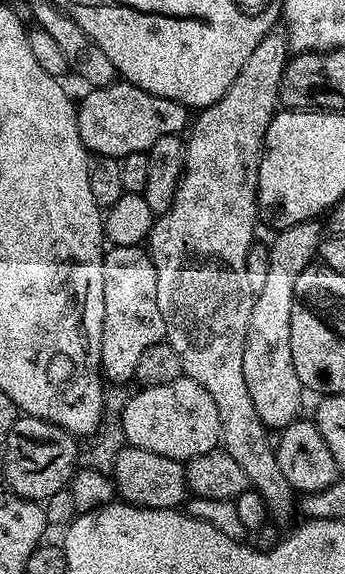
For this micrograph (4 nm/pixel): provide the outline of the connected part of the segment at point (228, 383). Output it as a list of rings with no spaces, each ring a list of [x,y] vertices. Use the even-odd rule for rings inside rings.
[[[273,30],[271,32],[267,32],[260,41],[258,42],[258,46],[254,46],[254,50],[250,54],[250,58],[246,58],[246,62],[242,66],[242,70],[238,74],[238,78],[232,83],[230,86],[230,90],[226,90],[226,94],[220,99],[218,102],[214,102],[209,106],[209,108],[203,109],[199,113],[200,116],[197,118],[195,117],[194,123],[191,125],[190,128],[190,133],[192,132],[192,137],[187,137],[186,140],[186,147],[184,150],[184,174],[180,178],[180,185],[178,186],[178,190],[176,191],[176,197],[174,198],[174,202],[170,206],[170,210],[168,212],[161,212],[159,213],[158,219],[153,223],[152,226],[152,233],[148,235],[148,239],[146,241],[146,248],[147,251],[150,253],[152,261],[154,262],[154,266],[156,267],[156,277],[158,278],[158,310],[162,313],[164,313],[164,327],[166,329],[166,342],[170,346],[174,346],[174,350],[178,350],[178,354],[182,358],[182,362],[184,363],[184,374],[187,379],[190,380],[196,380],[199,382],[199,384],[204,387],[205,390],[210,394],[210,398],[214,398],[214,404],[218,406],[218,414],[220,415],[220,435],[222,437],[222,444],[225,449],[229,452],[230,455],[233,456],[234,460],[238,462],[239,466],[242,466],[242,470],[245,471],[246,478],[248,479],[249,485],[255,491],[258,491],[262,494],[262,498],[266,502],[266,506],[268,507],[268,511],[270,513],[271,519],[275,521],[276,524],[280,526],[284,526],[287,522],[288,519],[291,518],[292,516],[292,510],[294,514],[294,509],[297,507],[298,504],[298,496],[297,493],[293,490],[293,488],[290,486],[290,482],[286,482],[286,478],[282,474],[282,469],[278,467],[278,458],[276,457],[276,450],[273,444],[273,441],[270,439],[268,441],[268,435],[270,435],[269,429],[265,427],[263,421],[260,420],[258,416],[257,410],[254,408],[254,403],[253,399],[250,398],[250,394],[247,393],[247,386],[246,386],[246,380],[243,377],[243,366],[242,366],[242,360],[243,360],[243,347],[246,346],[246,338],[247,338],[247,327],[250,326],[250,310],[251,307],[254,306],[255,298],[256,298],[256,292],[253,291],[252,287],[250,286],[250,277],[246,274],[246,258],[248,257],[248,251],[251,250],[254,246],[254,240],[252,240],[252,235],[255,234],[256,232],[256,220],[258,224],[258,201],[256,198],[256,183],[258,182],[258,174],[260,173],[260,154],[261,151],[264,147],[264,135],[266,134],[266,130],[270,126],[270,122],[272,121],[273,116],[276,115],[278,111],[278,105],[276,105],[276,95],[279,97],[282,92],[282,81],[284,78],[284,69],[288,67],[290,63],[290,57],[288,57],[288,52],[290,53],[290,45],[288,43],[288,38],[287,35],[283,31],[280,30]]]

